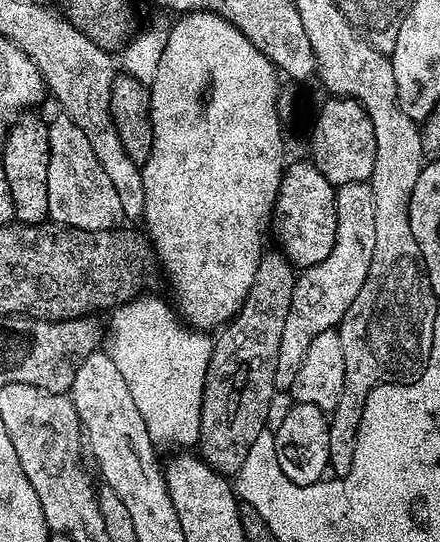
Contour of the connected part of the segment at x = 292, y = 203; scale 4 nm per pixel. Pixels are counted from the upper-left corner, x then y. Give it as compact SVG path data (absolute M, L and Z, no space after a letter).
M312 160L286 164L271 218L271 233L277 236L276 248L298 270L310 269L331 255L336 230L337 190L334 185L314 167Z

